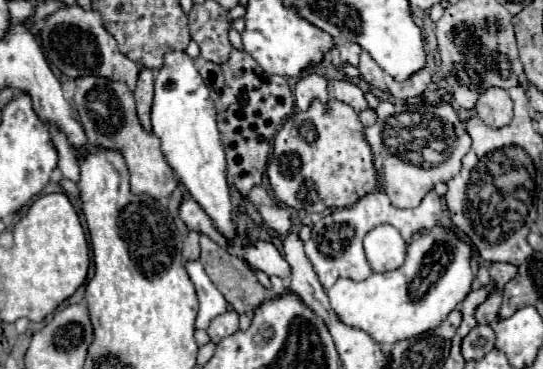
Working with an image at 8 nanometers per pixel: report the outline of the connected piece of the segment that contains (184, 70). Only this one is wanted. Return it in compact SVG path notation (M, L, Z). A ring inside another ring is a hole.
M169 52L163 58L163 66L155 74L151 124L153 134L161 140L161 150L179 182L205 210L215 230L223 234L229 242L235 242L237 232L233 220L233 204L229 196L225 152L215 120L215 104L211 100L209 86L197 72L195 62L185 52Z

